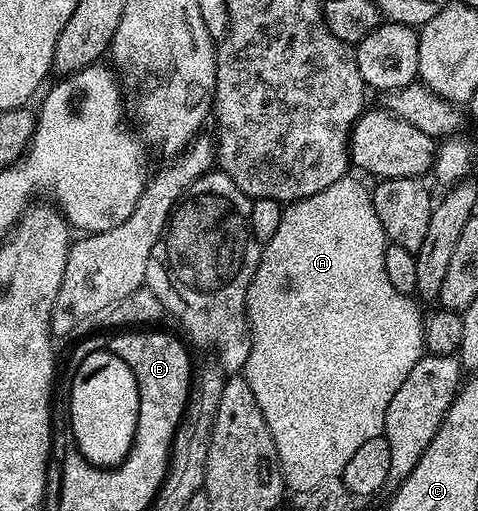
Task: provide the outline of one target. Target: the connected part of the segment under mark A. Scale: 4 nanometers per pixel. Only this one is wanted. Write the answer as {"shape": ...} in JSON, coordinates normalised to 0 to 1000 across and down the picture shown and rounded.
{"shape":[[[724,342],[701,350],[692,366],[676,366],[676,374],[638,386],[630,393],[598,399],[590,407],[584,446],[575,450],[575,460],[567,460],[563,472],[552,474],[540,526],[525,546],[513,601],[515,613],[521,614],[521,699],[513,705],[508,734],[525,765],[533,765],[533,789],[542,789],[542,804],[550,804],[550,820],[559,820],[567,859],[575,859],[588,933],[596,939],[598,951],[611,963],[615,957],[626,969],[638,969],[674,945],[676,937],[711,933],[734,890],[743,890],[743,883],[751,883],[759,867],[803,849],[810,796],[818,791],[826,765],[835,765],[843,742],[851,742],[851,726],[860,726],[860,718],[868,718],[868,710],[891,689],[885,613],[881,620],[879,609],[872,607],[874,591],[854,573],[826,569],[826,562],[818,562],[818,546],[810,546],[808,477],[801,436],[793,436],[793,421],[785,421],[774,364],[745,354],[738,342]]]}

